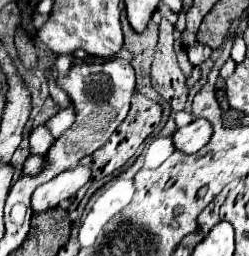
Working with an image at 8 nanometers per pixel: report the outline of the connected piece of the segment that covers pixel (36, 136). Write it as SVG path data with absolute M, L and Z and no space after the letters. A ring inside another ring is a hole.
M39 124L31 130L31 136L29 136L31 154L45 154L53 142L55 142L55 138L51 136L51 132L47 132L45 124Z

